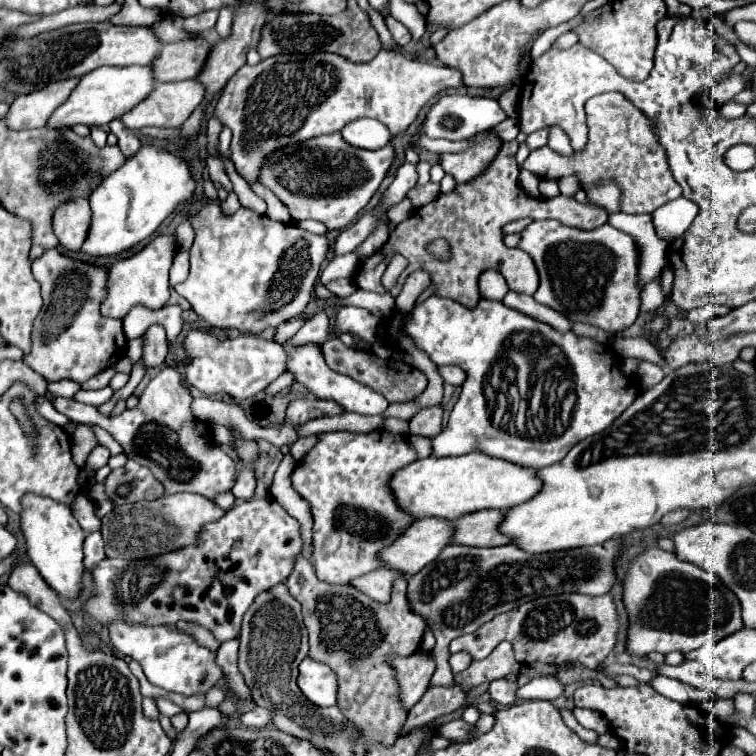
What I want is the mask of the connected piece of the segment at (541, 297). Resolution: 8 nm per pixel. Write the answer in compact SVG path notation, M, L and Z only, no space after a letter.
M537 220L521 232L521 250L525 250L541 276L533 298L551 306L571 322L597 326L609 334L629 328L639 314L637 282L637 246L629 234L603 224L595 230L577 230L557 220Z

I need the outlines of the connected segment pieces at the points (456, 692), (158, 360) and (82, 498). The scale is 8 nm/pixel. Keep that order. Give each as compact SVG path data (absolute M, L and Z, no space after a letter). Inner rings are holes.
M455 682L453 686L447 686L447 688L443 688L443 686L429 688L423 694L423 698L407 714L407 720L405 720L403 728L399 730L399 738L409 734L413 728L433 724L441 716L447 716L465 706L467 706L467 692L463 690L461 684Z
M153 324L151 330L147 334L143 334L141 338L143 338L143 354L141 354L143 364L147 368L163 364L165 356L167 356L167 339L163 326Z
M79 492L79 494L77 494L75 502L71 504L71 510L73 510L79 526L81 526L85 532L99 530L101 520L95 516L95 504L93 504L93 500L89 498L87 492Z

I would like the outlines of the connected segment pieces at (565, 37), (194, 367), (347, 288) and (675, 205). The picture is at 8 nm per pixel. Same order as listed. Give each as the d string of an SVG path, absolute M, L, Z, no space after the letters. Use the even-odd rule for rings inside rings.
M570 31L558 37L556 41L553 43L552 47L558 49L567 49L573 46L577 42L578 42L578 36L576 35L576 33Z
M193 330L185 338L185 352L191 360L187 368L187 380L205 394L227 392L233 398L249 398L265 390L273 380L277 380L287 370L289 354L285 348L273 340L263 340L257 336L237 336L237 338L217 338L205 330Z
M353 278L335 280L335 282L327 284L327 288L329 288L333 294L337 294L339 298L347 298L347 296L351 296L351 294L357 290L357 288L355 288L355 282L353 282Z
M679 196L663 206L659 206L651 216L653 216L653 224L655 224L655 232L659 238L667 238L667 240L675 240L679 236L683 236L687 232L687 228L691 226L693 218L697 216L697 206Z

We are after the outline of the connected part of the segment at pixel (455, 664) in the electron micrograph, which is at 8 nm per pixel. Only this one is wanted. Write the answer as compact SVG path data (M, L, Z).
M457 652L457 654L451 654L451 656L449 656L449 666L451 666L453 674L459 674L459 672L463 672L463 670L469 668L471 660L473 660L473 658L467 656L467 652Z

